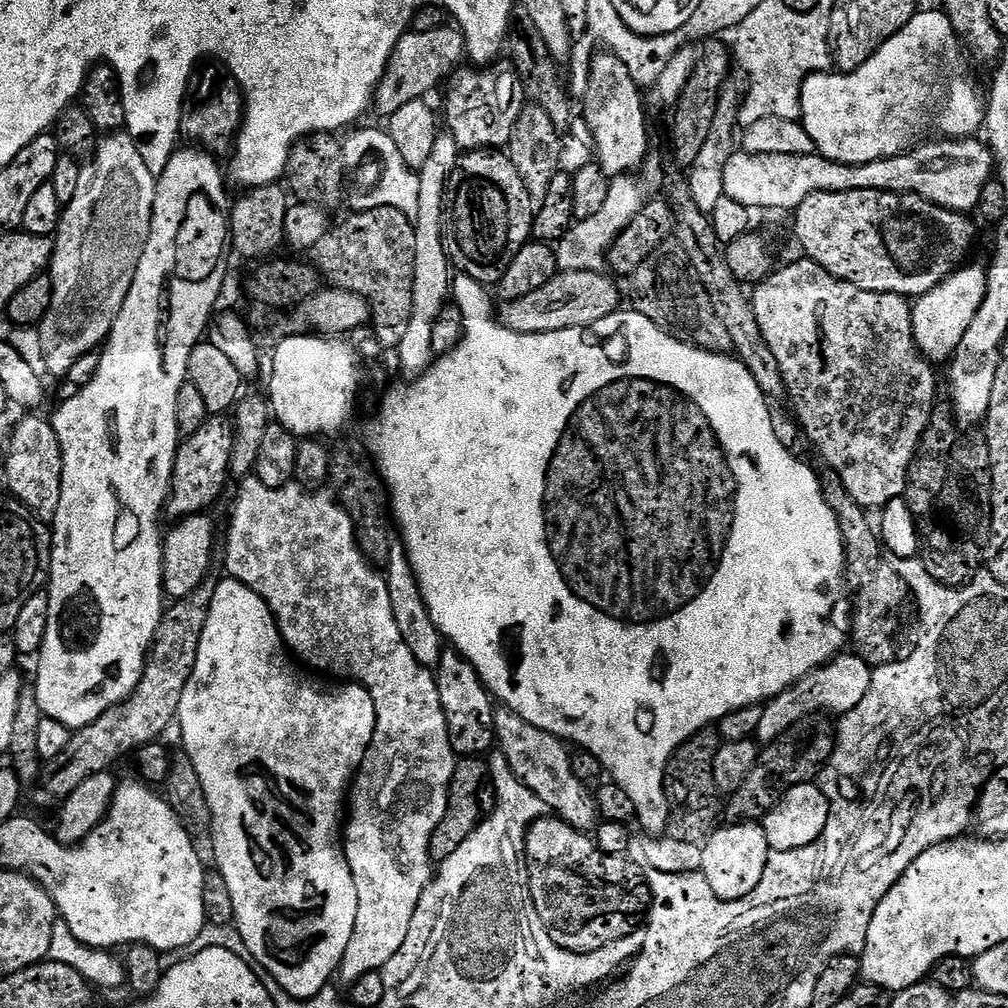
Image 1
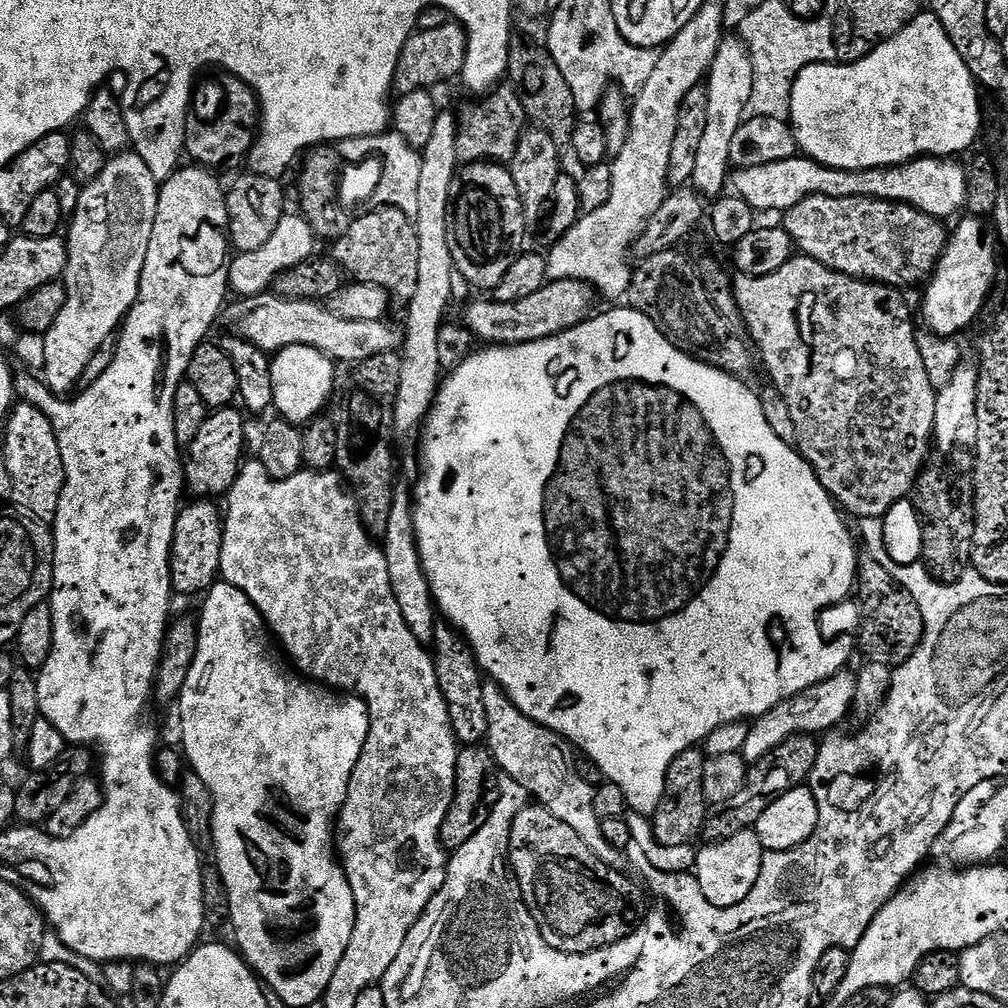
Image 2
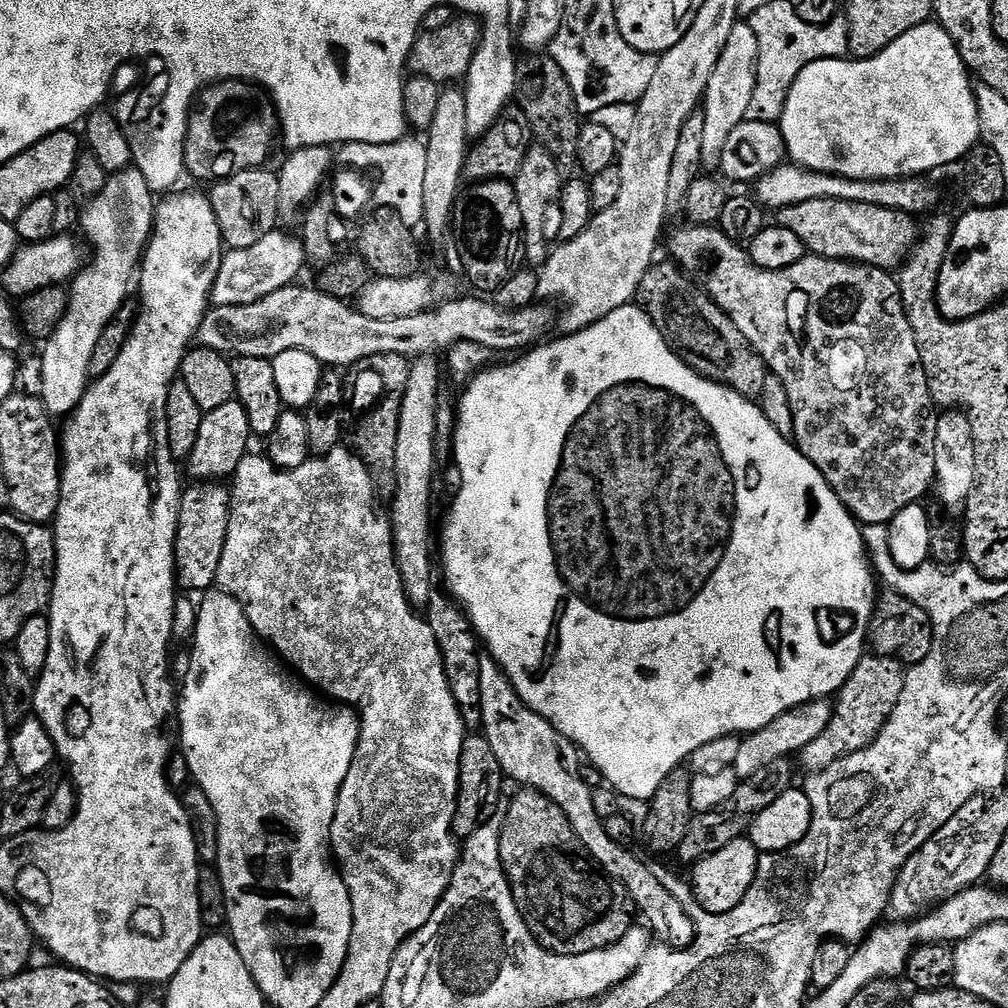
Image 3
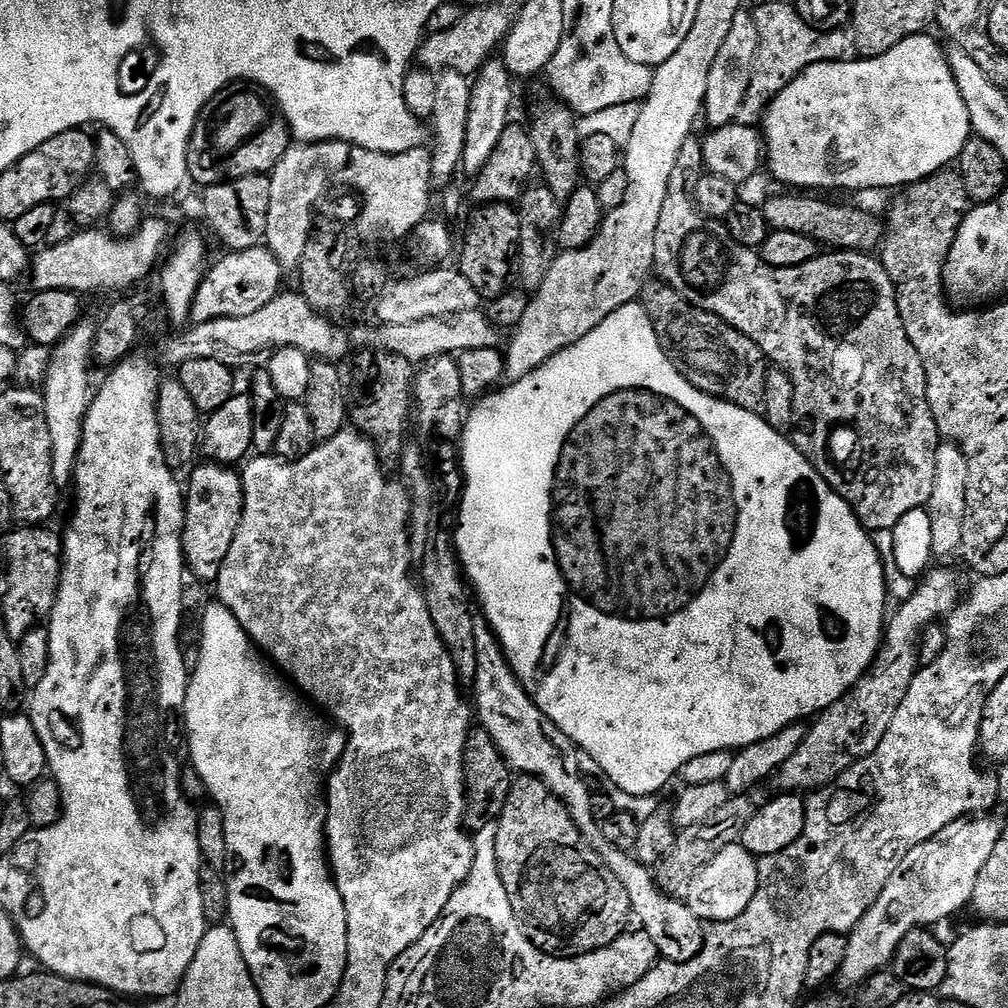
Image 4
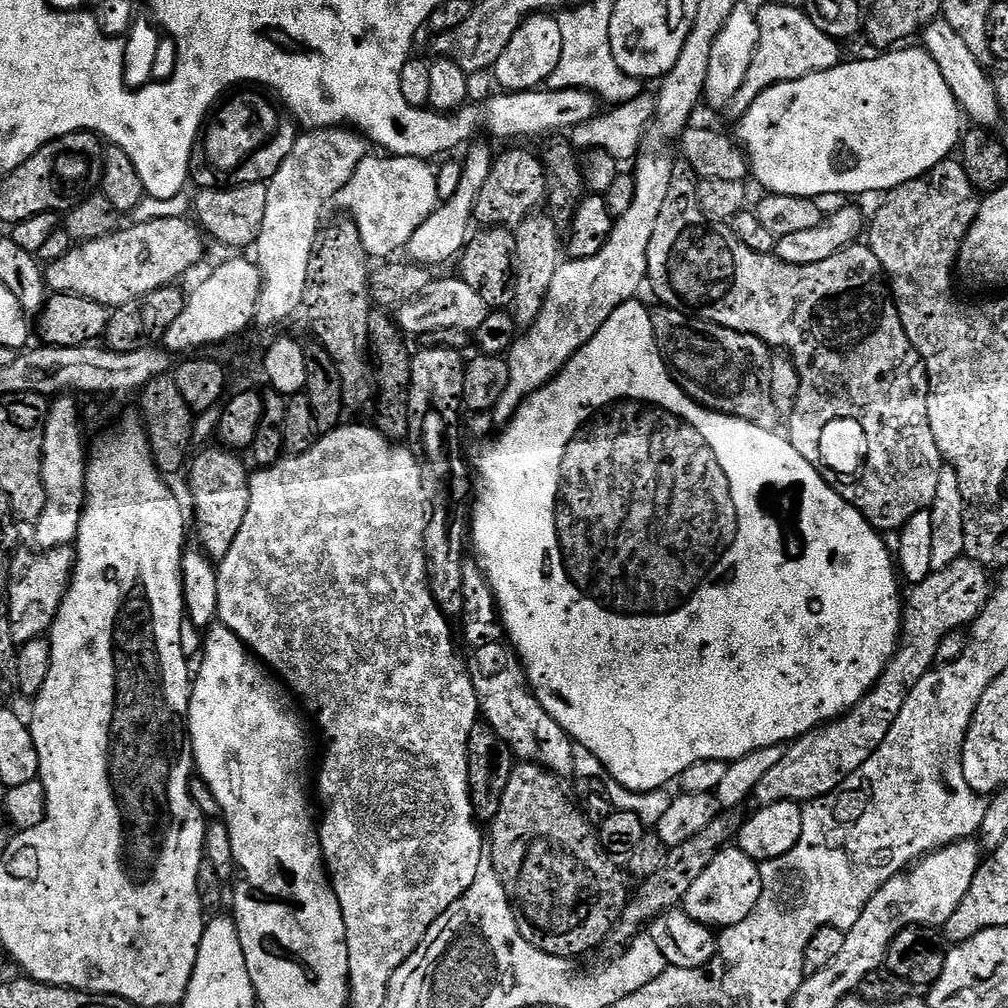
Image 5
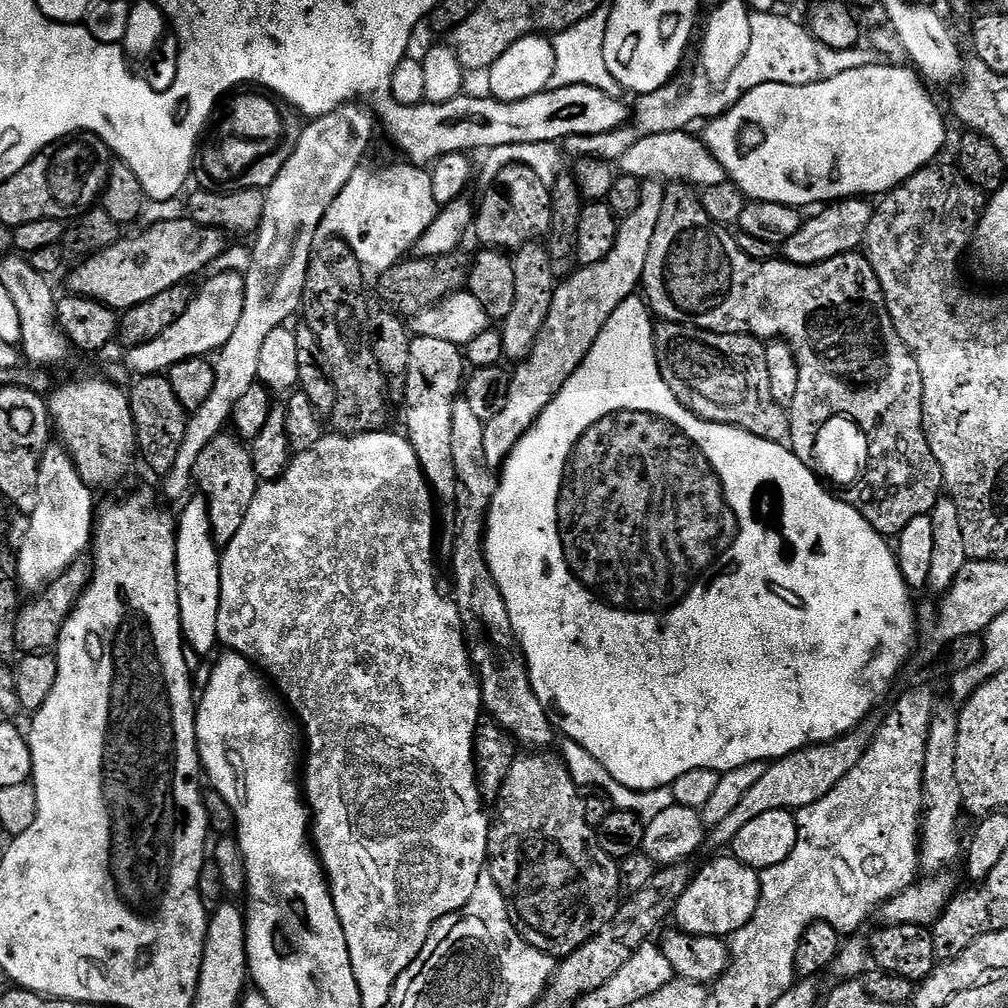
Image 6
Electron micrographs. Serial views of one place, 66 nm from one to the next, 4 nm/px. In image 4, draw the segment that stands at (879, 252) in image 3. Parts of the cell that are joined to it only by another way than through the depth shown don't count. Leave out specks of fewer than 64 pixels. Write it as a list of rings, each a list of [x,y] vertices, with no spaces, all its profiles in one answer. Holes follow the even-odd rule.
[[[788,194],[776,196],[773,200],[763,201],[764,217],[773,232],[790,230],[790,234],[802,234],[815,240],[817,245],[832,250],[851,250],[862,252],[872,250],[882,239],[881,221],[876,221],[868,212],[860,208],[847,208],[844,204],[831,204],[828,200],[819,200],[816,194]]]

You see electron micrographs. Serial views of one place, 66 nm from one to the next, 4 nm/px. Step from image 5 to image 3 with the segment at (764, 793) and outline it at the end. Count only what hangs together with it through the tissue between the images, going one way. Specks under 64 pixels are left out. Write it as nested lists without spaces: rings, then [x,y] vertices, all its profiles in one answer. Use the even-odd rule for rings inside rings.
[[[864,655],[858,666],[854,666],[854,674],[850,674],[848,681],[840,687],[826,730],[822,730],[822,734],[818,734],[810,746],[799,752],[798,761],[805,768],[805,773],[815,774],[826,770],[826,766],[834,766],[834,762],[870,746],[874,738],[878,738],[882,726],[886,726],[894,706],[898,706],[905,675],[905,665],[894,656]]]

